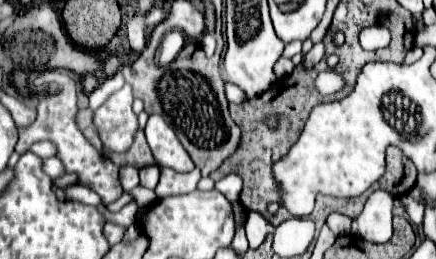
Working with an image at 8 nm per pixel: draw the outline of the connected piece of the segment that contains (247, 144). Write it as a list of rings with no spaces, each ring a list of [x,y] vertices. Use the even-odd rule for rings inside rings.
[[[319,62],[311,70],[301,70],[301,68],[293,70],[291,76],[277,80],[273,84],[273,88],[263,92],[261,96],[245,100],[241,104],[229,106],[233,120],[241,128],[241,144],[239,144],[237,152],[231,158],[227,158],[209,176],[213,180],[221,180],[227,174],[241,176],[243,178],[243,190],[241,190],[241,196],[239,196],[241,204],[245,208],[257,208],[259,214],[263,214],[273,227],[277,227],[277,224],[281,224],[283,220],[291,218],[291,214],[283,206],[279,207],[275,216],[268,213],[267,206],[269,203],[280,202],[279,189],[273,177],[273,164],[279,162],[289,152],[289,148],[301,136],[303,126],[305,126],[311,110],[321,104],[321,94],[319,94],[319,90],[315,90],[315,78],[321,70],[327,70],[325,62]],[[267,114],[279,114],[279,128],[277,130],[269,130],[263,124],[263,116],[267,116]]]

